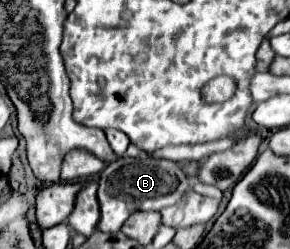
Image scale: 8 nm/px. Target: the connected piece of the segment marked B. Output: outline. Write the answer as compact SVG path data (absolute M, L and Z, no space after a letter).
M144 152L138 158L122 156L114 164L108 164L100 174L98 230L118 232L130 214L138 210L162 210L166 206L172 206L184 196L188 188L190 188L190 182L186 174L172 160L158 160Z

